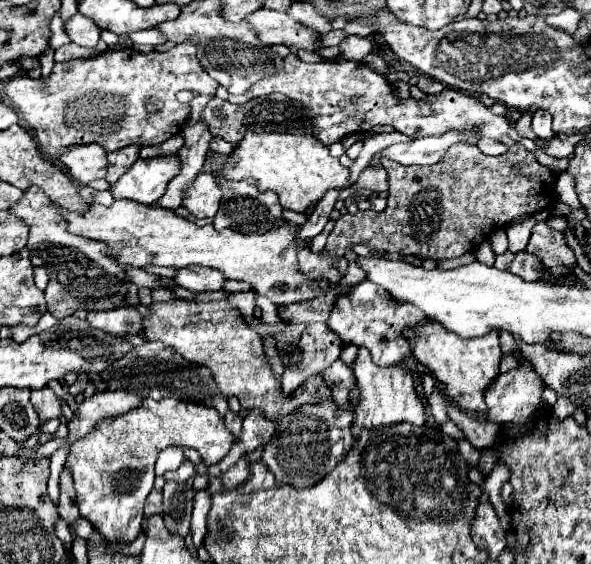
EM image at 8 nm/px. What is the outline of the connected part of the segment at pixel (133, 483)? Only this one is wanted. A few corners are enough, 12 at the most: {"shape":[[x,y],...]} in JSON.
{"shape":[[144,398],[70,446],[76,506],[106,540],[142,532],[166,446],[220,462],[214,408]]}

